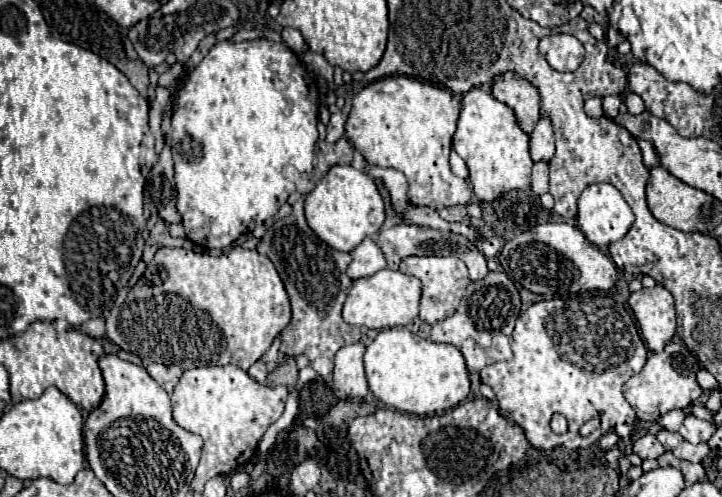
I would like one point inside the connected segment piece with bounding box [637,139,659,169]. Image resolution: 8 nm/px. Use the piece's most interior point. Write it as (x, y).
(650, 159)

